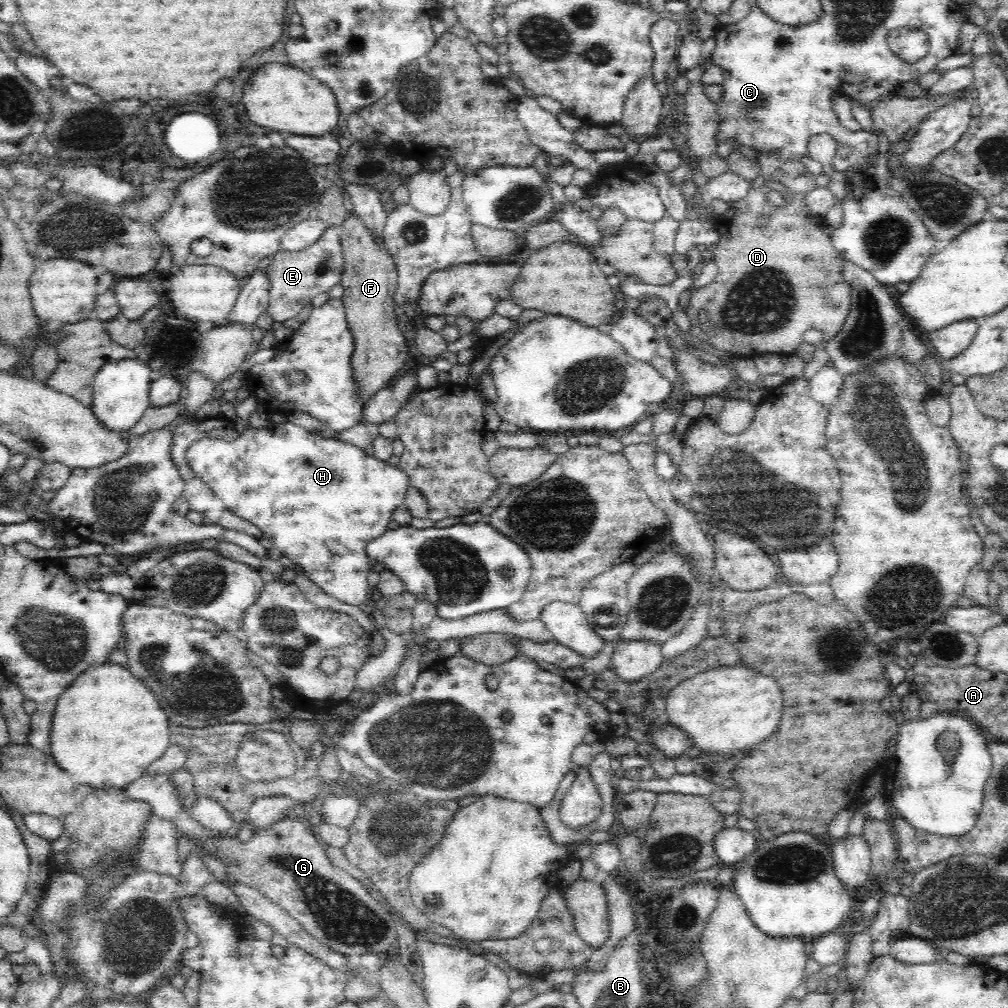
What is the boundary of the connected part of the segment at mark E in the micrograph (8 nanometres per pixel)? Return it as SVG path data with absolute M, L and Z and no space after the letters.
M329 226L326 234L322 238L304 250L288 253L284 250L278 250L273 256L272 264L268 266L268 277L270 277L269 284L269 305L267 312L276 322L284 322L294 318L297 314L302 312L302 308L314 296L322 294L330 290L332 286L341 282L341 275L343 274L343 253L339 237L333 232L333 228Z

